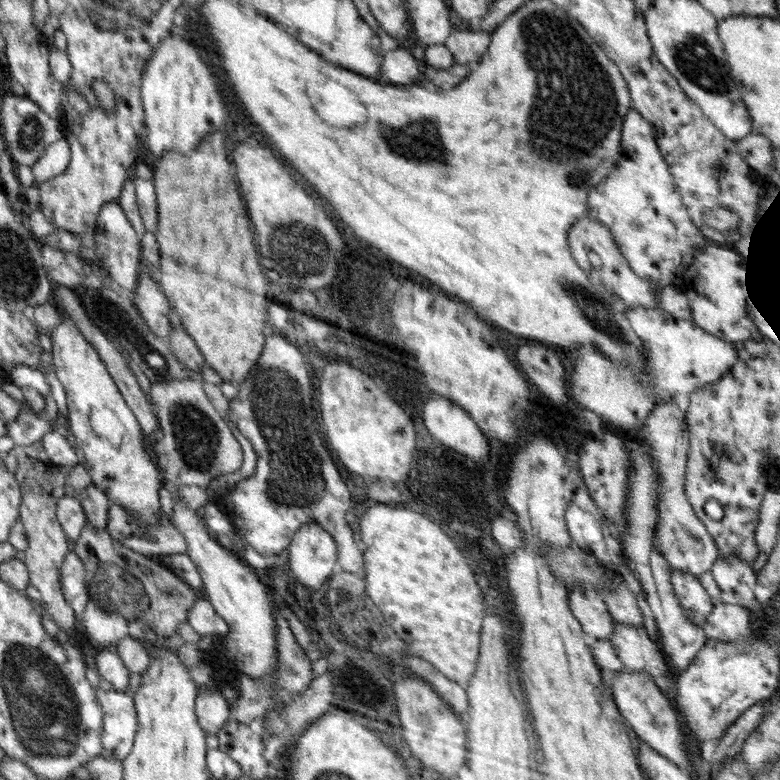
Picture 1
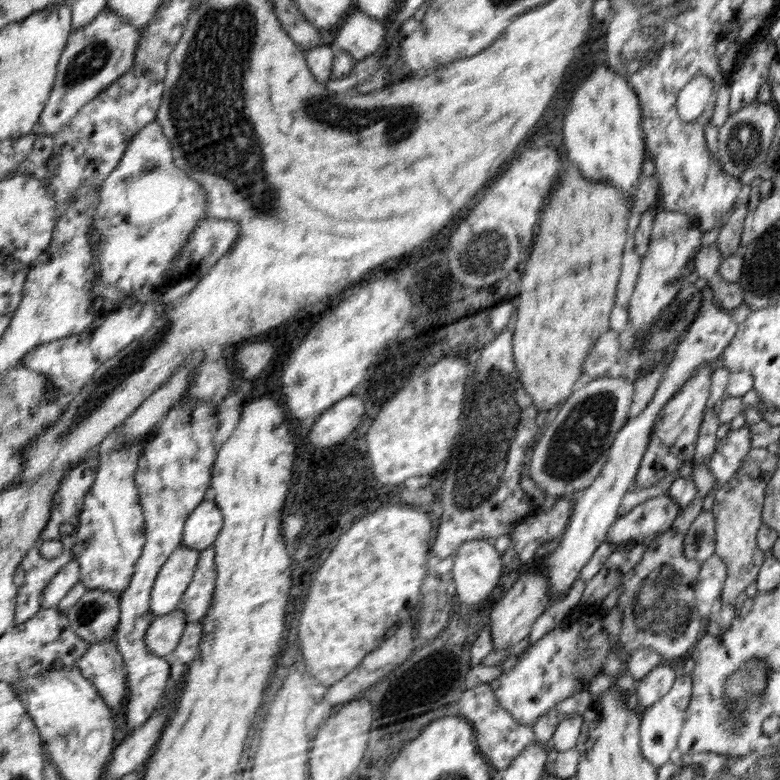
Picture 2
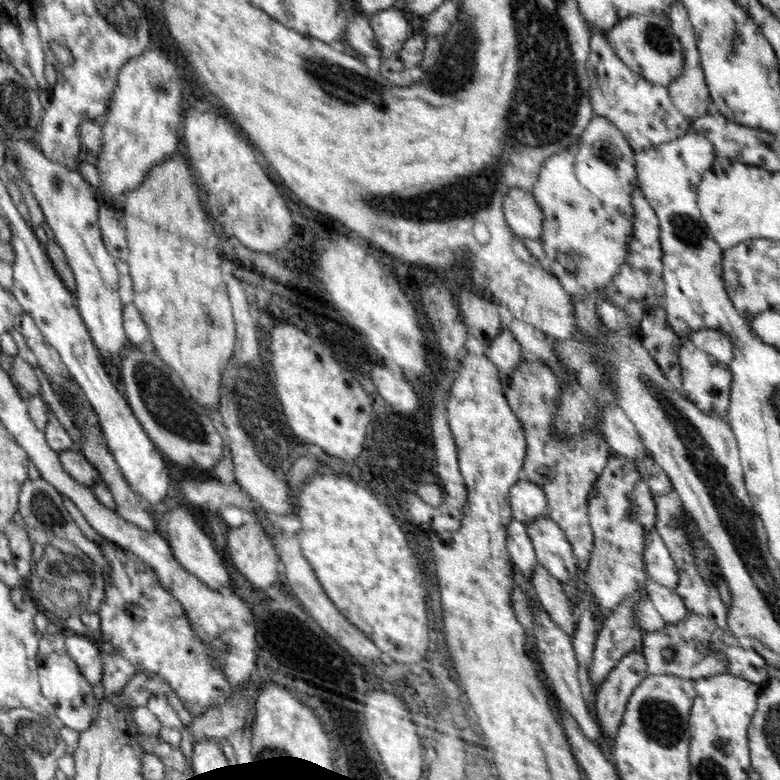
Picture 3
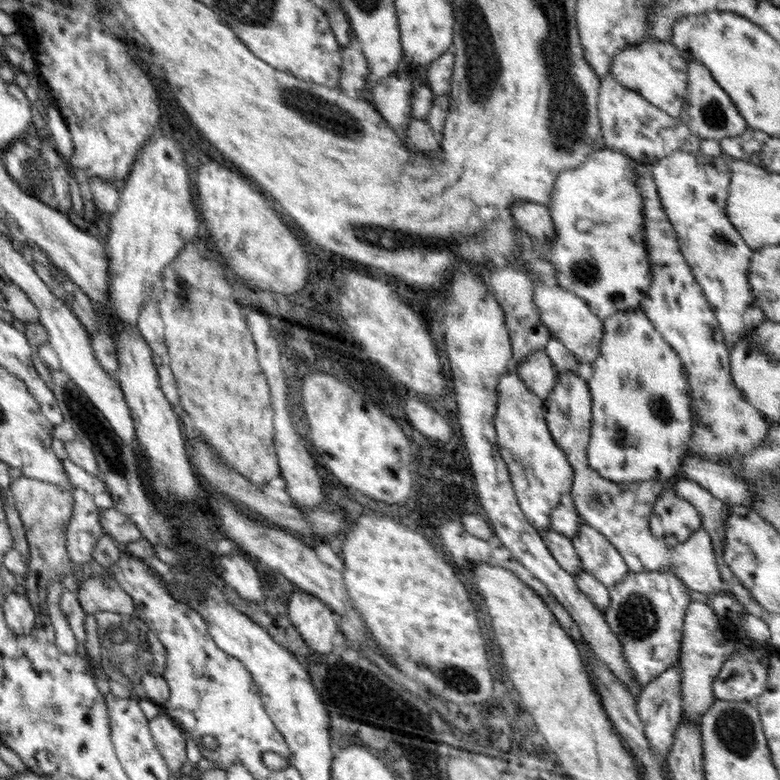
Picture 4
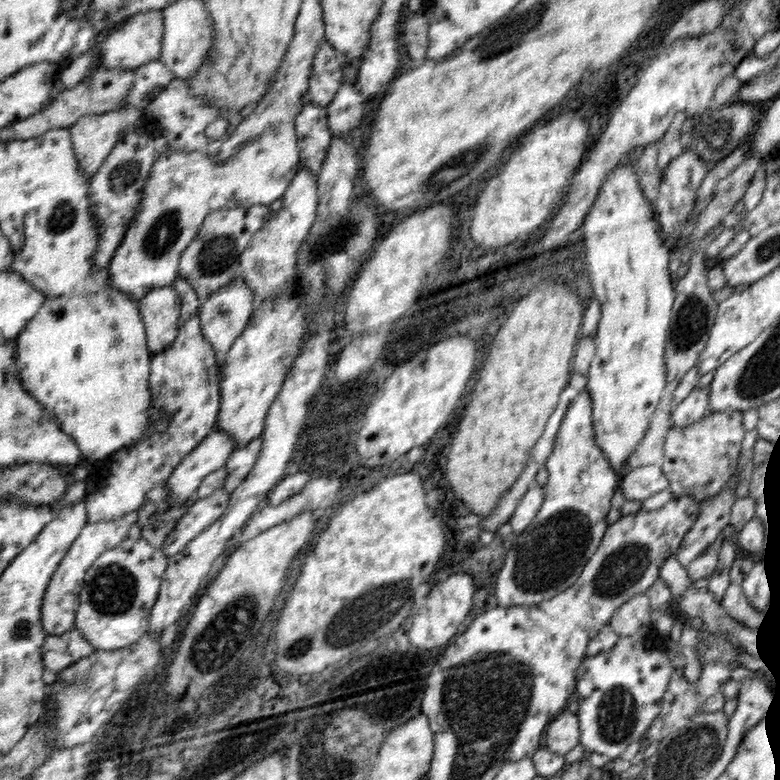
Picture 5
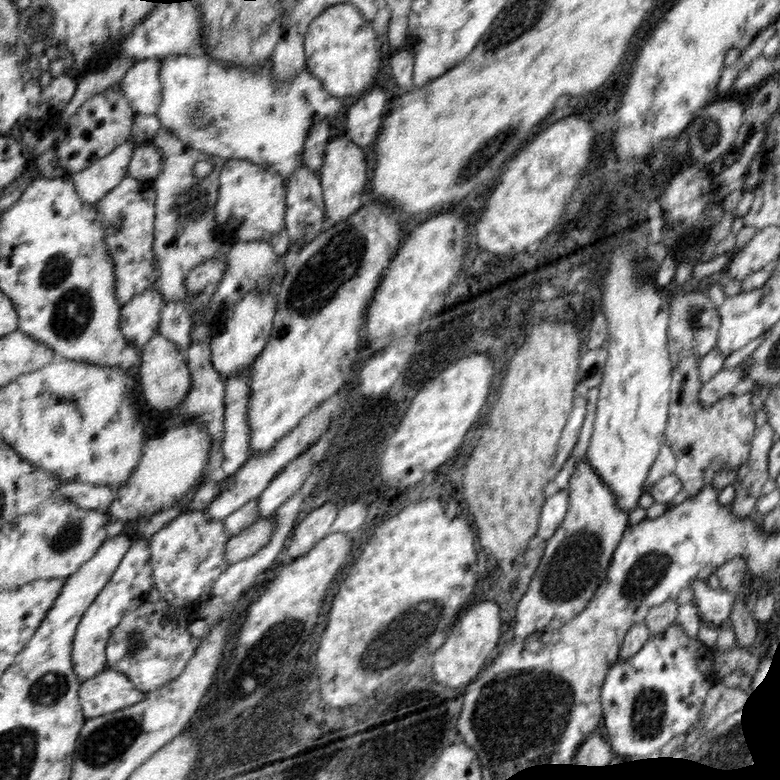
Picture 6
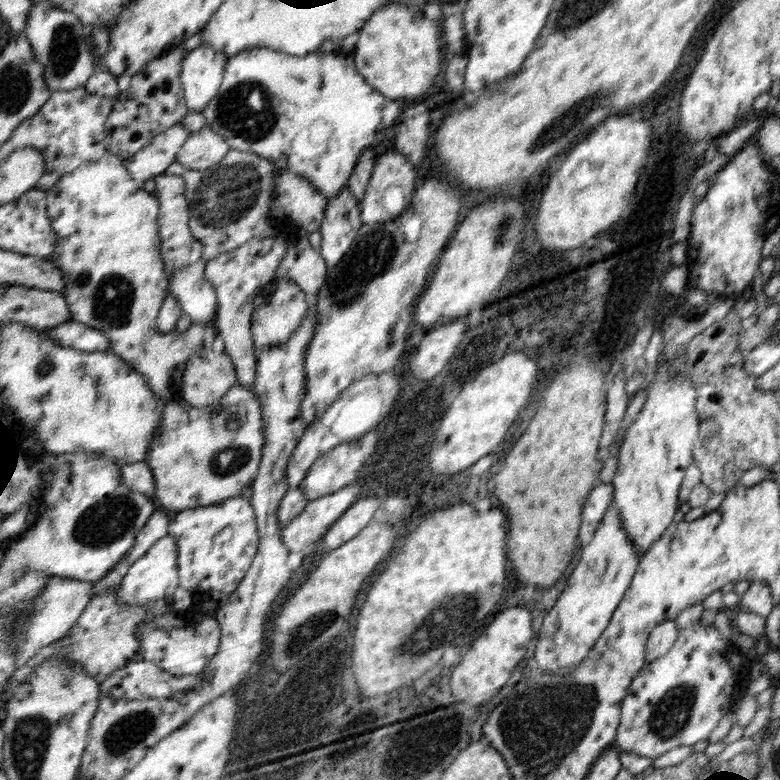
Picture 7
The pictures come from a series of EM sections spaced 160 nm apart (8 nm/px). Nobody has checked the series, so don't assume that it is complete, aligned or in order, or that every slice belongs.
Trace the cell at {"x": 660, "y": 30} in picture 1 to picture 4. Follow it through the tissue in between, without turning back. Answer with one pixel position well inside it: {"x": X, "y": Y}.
{"x": 655, "y": 70}

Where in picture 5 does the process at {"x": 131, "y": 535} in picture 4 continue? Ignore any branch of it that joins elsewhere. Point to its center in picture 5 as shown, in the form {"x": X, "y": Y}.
{"x": 639, "y": 484}

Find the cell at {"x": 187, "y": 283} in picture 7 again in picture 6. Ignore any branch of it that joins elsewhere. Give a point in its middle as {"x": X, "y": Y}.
{"x": 177, "y": 323}

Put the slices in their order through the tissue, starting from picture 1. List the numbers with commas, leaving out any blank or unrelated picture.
1, 2, 3, 4, 5, 6, 7

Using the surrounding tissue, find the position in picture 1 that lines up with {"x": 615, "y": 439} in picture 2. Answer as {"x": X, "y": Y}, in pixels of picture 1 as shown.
{"x": 164, "y": 439}

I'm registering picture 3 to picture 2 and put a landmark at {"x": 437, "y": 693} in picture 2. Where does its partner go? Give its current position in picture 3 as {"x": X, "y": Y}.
{"x": 293, "y": 661}

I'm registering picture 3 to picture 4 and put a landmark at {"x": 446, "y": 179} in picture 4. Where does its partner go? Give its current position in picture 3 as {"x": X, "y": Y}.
{"x": 423, "y": 143}

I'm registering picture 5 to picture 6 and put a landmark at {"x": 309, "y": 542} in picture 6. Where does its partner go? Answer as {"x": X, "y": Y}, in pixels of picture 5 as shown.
{"x": 291, "y": 509}

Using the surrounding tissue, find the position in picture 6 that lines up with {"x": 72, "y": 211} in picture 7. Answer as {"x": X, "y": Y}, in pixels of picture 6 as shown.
{"x": 33, "y": 227}

